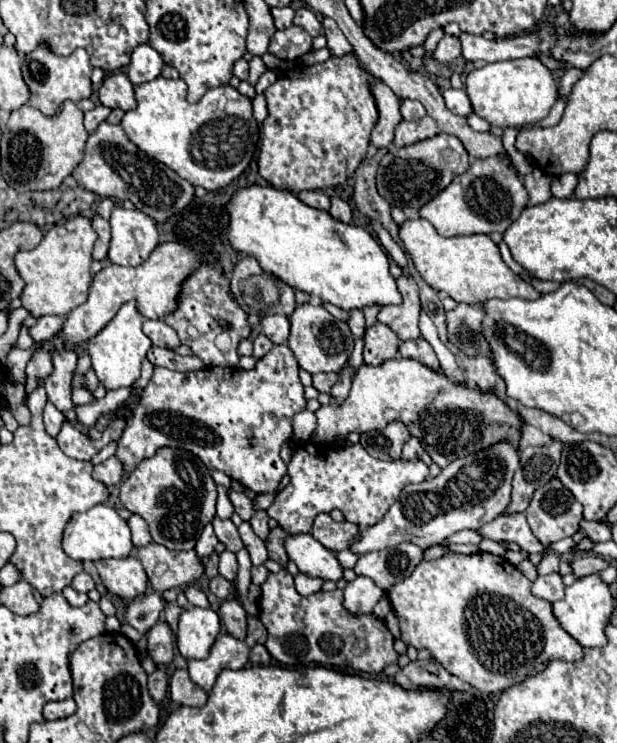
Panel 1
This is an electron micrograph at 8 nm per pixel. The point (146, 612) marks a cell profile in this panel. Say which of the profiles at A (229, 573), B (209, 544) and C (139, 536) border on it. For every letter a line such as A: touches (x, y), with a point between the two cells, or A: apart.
A: apart
B: apart
C: apart

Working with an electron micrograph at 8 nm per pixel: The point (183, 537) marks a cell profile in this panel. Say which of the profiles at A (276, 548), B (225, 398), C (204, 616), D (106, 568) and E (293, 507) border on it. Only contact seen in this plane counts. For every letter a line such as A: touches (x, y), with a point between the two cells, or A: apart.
A: apart
B: touches (173, 447)
C: apart
D: apart
E: apart

